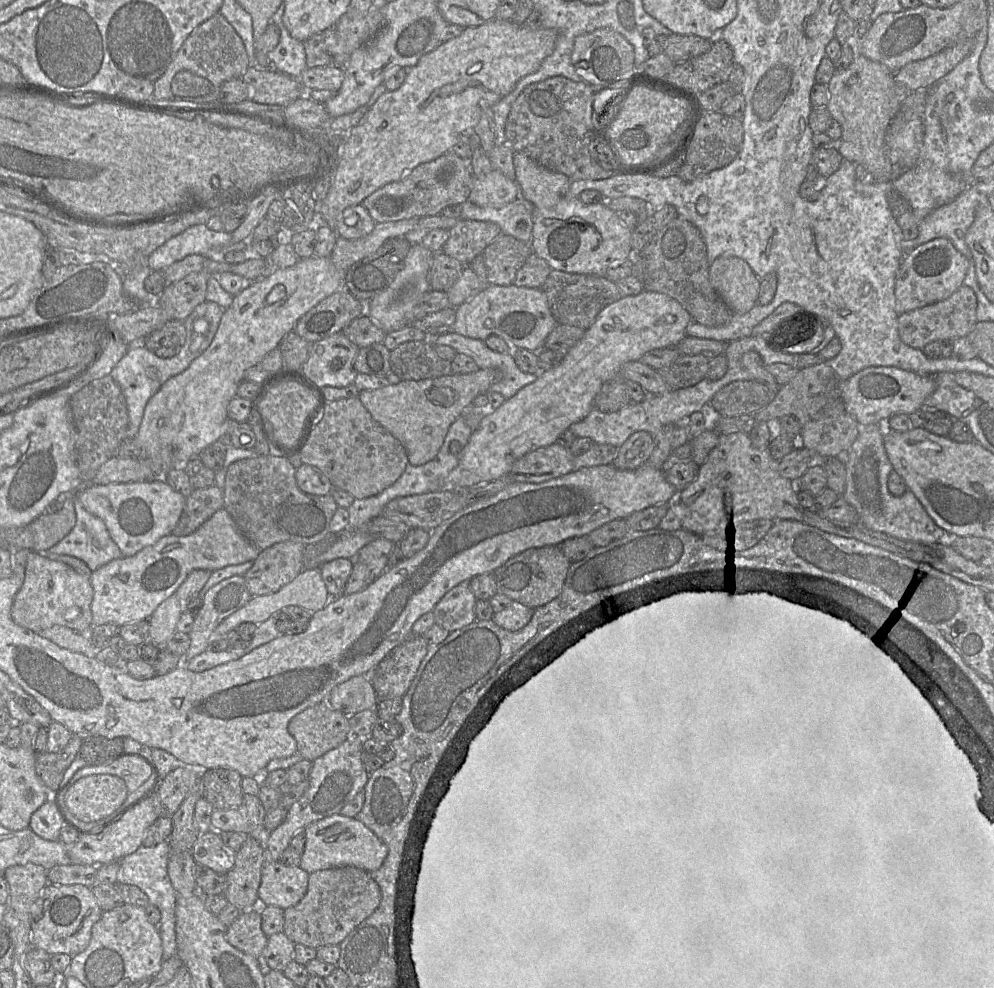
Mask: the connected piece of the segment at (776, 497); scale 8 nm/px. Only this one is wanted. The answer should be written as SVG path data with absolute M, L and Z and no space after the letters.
M747 433L720 435L717 446L699 466L697 477L685 488L678 490L680 500L680 520L683 530L695 535L730 533L761 519L801 520L803 511L798 501L796 482L780 475L779 461L774 460L768 450L760 450L752 445Z

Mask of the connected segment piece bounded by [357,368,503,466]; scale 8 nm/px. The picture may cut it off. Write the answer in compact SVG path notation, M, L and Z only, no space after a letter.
M479 368L468 374L449 374L423 380L401 380L375 390L363 390L357 398L372 418L396 438L407 453L412 466L432 460L444 443L449 426L460 417L472 401L503 379L499 368Z

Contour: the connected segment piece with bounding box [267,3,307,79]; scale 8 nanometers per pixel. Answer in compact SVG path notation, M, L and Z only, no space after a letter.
M282 3L271 17L270 24L275 24L280 29L280 39L267 56L278 72L300 79L307 68L304 43L294 39L284 27L282 22L284 8Z

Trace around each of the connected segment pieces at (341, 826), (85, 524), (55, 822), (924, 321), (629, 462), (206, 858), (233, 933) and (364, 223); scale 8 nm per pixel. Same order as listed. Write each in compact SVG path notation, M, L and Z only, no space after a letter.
M339 813L315 821L303 830L305 848L299 867L309 874L325 869L352 866L366 872L377 870L387 855L387 846L355 817Z
M76 497L74 509L76 522L69 534L48 550L38 552L39 554L45 557L48 553L75 557L83 561L91 572L123 557L105 523L86 511Z
M50 797L32 814L28 828L43 839L58 841L64 824L63 815Z
M962 285L951 296L939 302L926 305L898 316L898 332L903 343L922 350L928 343L935 341L953 341L966 337L977 324L977 297L974 291Z
M637 431L618 448L612 464L621 470L636 469L647 463L653 448L652 434L647 431Z
M215 830L201 832L190 851L198 865L218 873L226 874L235 863L236 852L223 843L220 832Z
M260 905L243 911L227 928L227 941L238 950L262 959L268 936L261 927Z
M362 204L350 206L339 216L336 234L348 240L360 239L369 235L375 224L376 222Z

